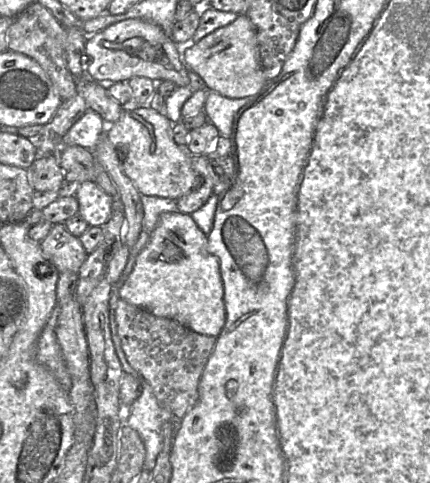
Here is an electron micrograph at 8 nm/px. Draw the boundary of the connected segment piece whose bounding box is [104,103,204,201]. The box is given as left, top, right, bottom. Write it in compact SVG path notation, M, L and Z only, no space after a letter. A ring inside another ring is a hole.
M134 103L124 106L118 121L107 124L104 134L123 155L124 173L141 195L176 201L203 184L203 178L192 169L192 155L173 140L172 126L164 112Z

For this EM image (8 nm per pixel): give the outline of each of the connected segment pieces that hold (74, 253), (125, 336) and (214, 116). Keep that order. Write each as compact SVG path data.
M65 223L54 224L40 245L45 259L55 265L59 273L78 273L88 256L79 237L70 234Z
M122 299L117 302L115 319L128 363L149 383L159 404L181 420L198 401L199 381L217 338L196 333L173 319L155 316Z
M208 90L203 112L208 122L218 129L221 137L229 137L236 113L253 99L254 96L232 99Z

